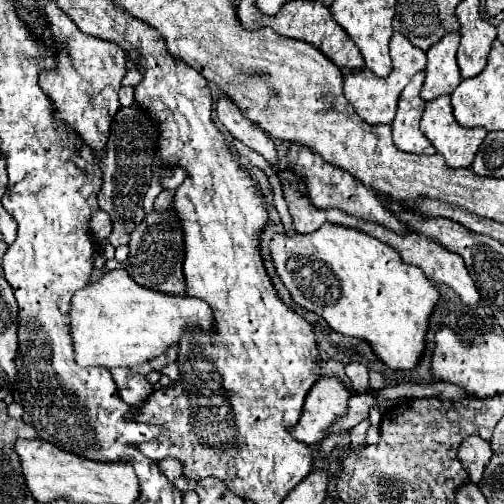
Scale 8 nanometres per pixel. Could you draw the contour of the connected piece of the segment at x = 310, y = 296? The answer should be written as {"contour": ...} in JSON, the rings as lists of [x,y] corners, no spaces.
{"contour":[[[325,224],[313,234],[289,236],[277,232],[269,242],[269,250],[277,276],[299,306],[323,316],[335,332],[367,340],[387,366],[395,370],[409,370],[415,366],[425,348],[429,314],[439,300],[439,292],[417,266],[403,264],[401,256],[381,240],[357,228],[345,228],[339,224]]]}

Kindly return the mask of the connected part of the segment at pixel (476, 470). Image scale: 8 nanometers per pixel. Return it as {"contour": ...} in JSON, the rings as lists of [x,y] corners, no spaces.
{"contour":[[[469,436],[461,442],[457,456],[459,456],[463,468],[467,470],[471,482],[479,482],[485,466],[489,464],[489,458],[493,456],[493,450],[487,440],[481,440],[479,436]]]}

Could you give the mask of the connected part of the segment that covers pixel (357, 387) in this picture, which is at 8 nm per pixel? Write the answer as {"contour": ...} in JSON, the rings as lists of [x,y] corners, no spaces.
{"contour":[[[359,360],[351,362],[351,364],[347,364],[345,372],[347,372],[347,376],[353,384],[353,390],[357,394],[365,394],[365,392],[371,390],[371,386],[369,386],[369,368],[367,368],[365,362],[359,362]]]}

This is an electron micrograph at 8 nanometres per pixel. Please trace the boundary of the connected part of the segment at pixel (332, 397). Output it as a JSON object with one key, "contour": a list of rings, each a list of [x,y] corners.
{"contour":[[[321,376],[305,398],[303,414],[291,434],[307,444],[319,444],[329,428],[347,414],[351,390],[337,376]]]}

